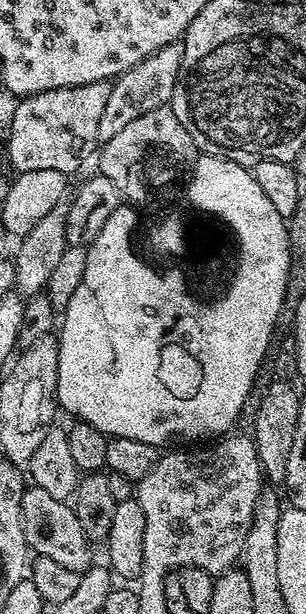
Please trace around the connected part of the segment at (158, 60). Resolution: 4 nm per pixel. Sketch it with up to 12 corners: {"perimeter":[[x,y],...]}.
{"perimeter":[[183,41],[111,83],[97,143],[171,103]]}

